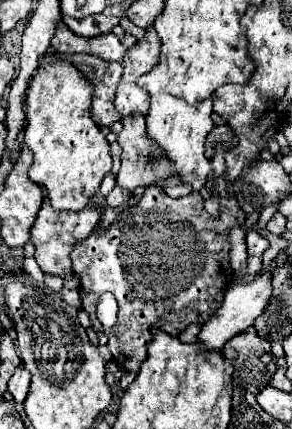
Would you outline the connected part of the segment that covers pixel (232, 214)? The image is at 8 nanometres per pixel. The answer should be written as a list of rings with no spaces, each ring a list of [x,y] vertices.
[[[150,186],[136,206],[124,210],[108,228],[92,230],[88,238],[80,240],[78,246],[74,246],[70,256],[72,266],[74,270],[78,270],[80,276],[80,302],[96,330],[100,330],[102,326],[96,318],[98,296],[110,292],[118,302],[118,322],[104,334],[108,336],[108,348],[114,360],[124,370],[140,370],[140,364],[148,356],[148,344],[152,342],[150,328],[162,328],[172,336],[178,336],[186,330],[186,326],[202,324],[218,310],[232,280],[226,230],[230,230],[230,226],[240,226],[244,218],[246,214],[242,214],[238,202],[234,202],[232,196],[220,198],[220,214],[210,216],[204,210],[204,198],[200,196],[200,192],[192,192],[184,198],[174,200],[166,196],[158,186]]]

